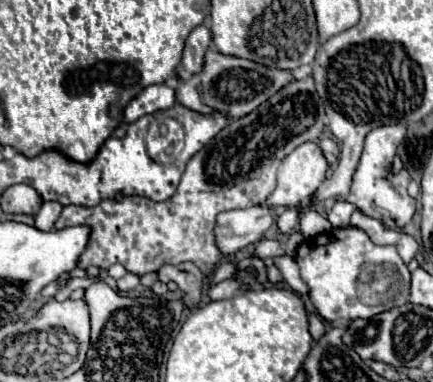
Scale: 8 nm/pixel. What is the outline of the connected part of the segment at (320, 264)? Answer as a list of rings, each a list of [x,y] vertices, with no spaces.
[[[355,226],[331,228],[297,246],[295,262],[309,288],[309,298],[317,312],[327,320],[371,318],[387,308],[401,306],[409,298],[411,274],[397,254],[395,246],[377,246],[365,230]]]

